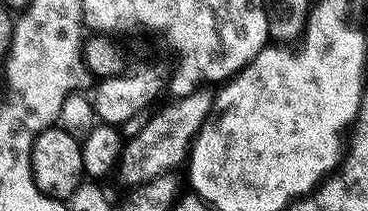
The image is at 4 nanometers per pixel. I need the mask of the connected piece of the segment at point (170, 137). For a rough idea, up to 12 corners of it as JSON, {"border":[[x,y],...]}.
{"border":[[204,90],[172,99],[123,147],[127,186],[175,172],[213,112]]}

